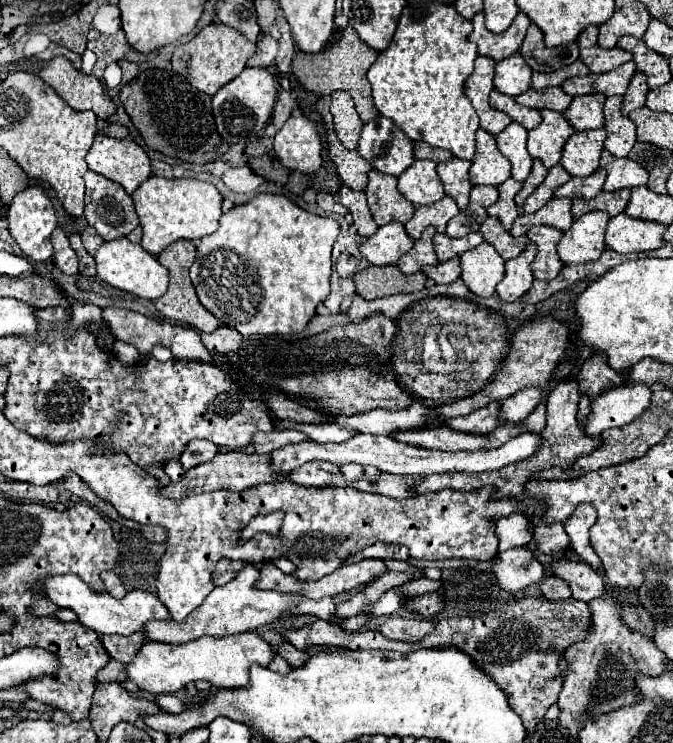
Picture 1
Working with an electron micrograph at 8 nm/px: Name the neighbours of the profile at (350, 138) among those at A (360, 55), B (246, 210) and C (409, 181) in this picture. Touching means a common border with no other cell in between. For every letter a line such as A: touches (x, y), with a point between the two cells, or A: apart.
A: touches (353, 102)
B: apart
C: apart

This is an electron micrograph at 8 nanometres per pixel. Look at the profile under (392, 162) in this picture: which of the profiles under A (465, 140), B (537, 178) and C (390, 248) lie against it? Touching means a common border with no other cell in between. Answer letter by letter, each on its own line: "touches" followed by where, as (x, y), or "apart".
A: touches (398, 127)
B: apart
C: apart

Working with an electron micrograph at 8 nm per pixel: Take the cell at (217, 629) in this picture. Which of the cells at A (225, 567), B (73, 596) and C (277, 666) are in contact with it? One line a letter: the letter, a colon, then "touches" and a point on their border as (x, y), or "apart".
A: touches (230, 579)
B: touches (136, 631)
C: apart

